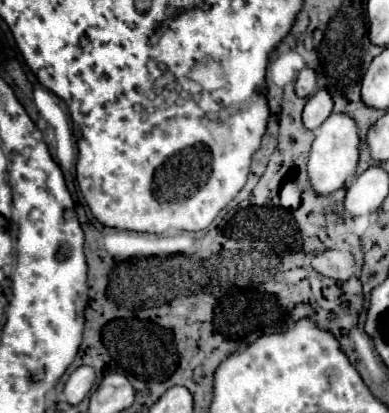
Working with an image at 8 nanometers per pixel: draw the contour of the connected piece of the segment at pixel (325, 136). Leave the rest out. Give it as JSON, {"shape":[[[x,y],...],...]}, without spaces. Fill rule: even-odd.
{"shape":[[[343,112],[331,114],[321,124],[321,128],[315,130],[315,142],[313,142],[313,148],[309,154],[307,170],[309,170],[311,184],[317,192],[333,194],[335,190],[345,186],[345,180],[355,172],[355,168],[359,164],[359,144],[361,144],[361,138],[359,138],[357,122]]]}

